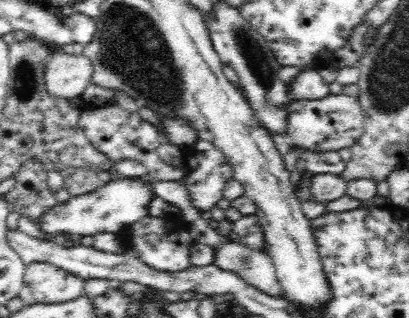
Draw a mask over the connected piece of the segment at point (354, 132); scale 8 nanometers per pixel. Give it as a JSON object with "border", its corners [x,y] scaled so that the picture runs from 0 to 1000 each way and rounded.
{"border":[[[812,296],[782,314],[716,314],[704,336],[699,415],[719,459],[748,472],[826,475],[875,447],[890,415],[890,355],[875,311],[846,296]]]}

